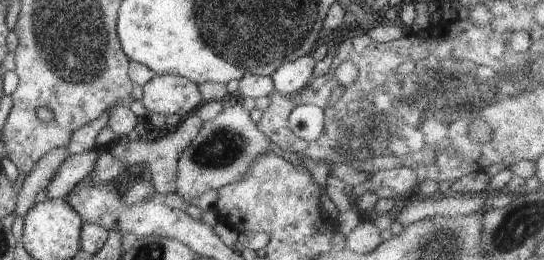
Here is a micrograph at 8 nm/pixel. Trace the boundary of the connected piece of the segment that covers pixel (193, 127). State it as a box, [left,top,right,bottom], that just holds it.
[111,111,203,195]

